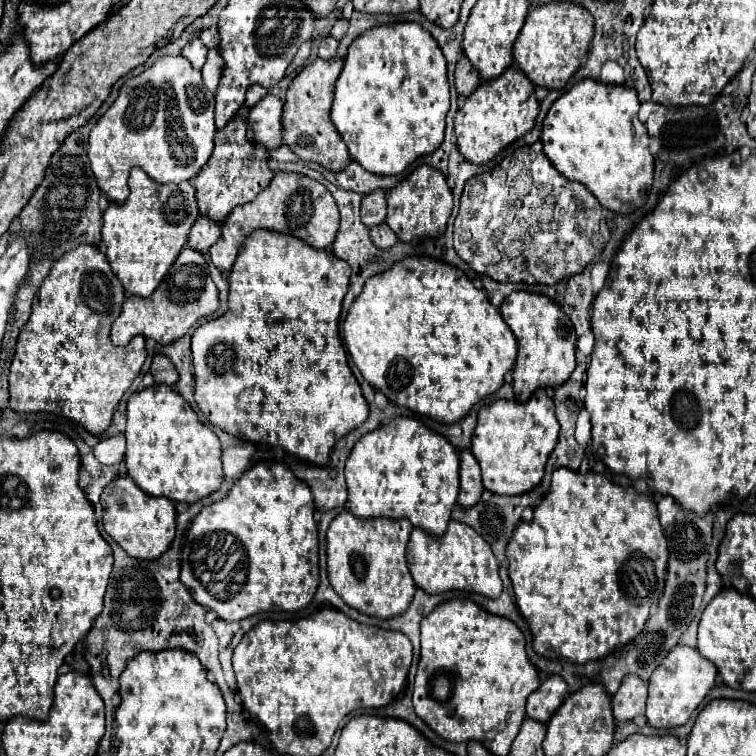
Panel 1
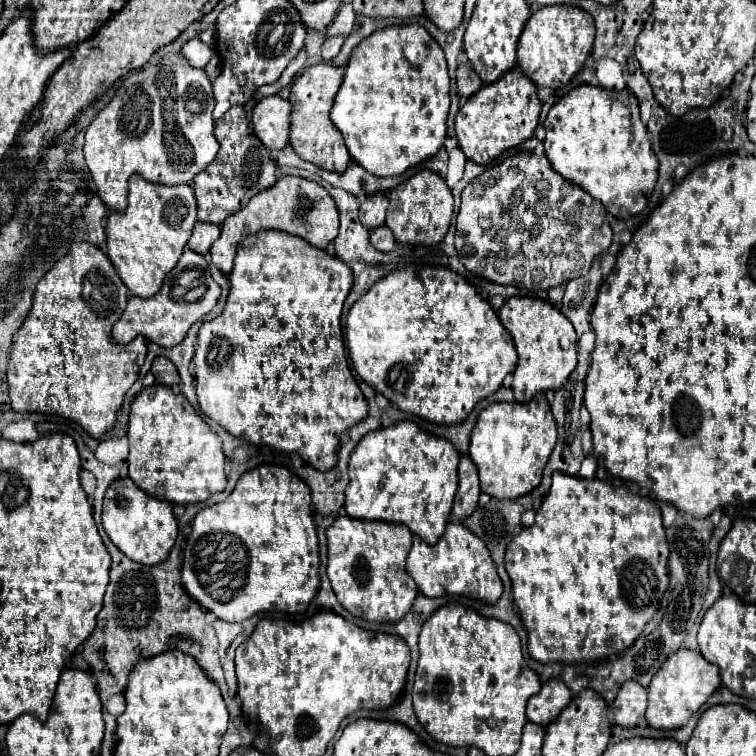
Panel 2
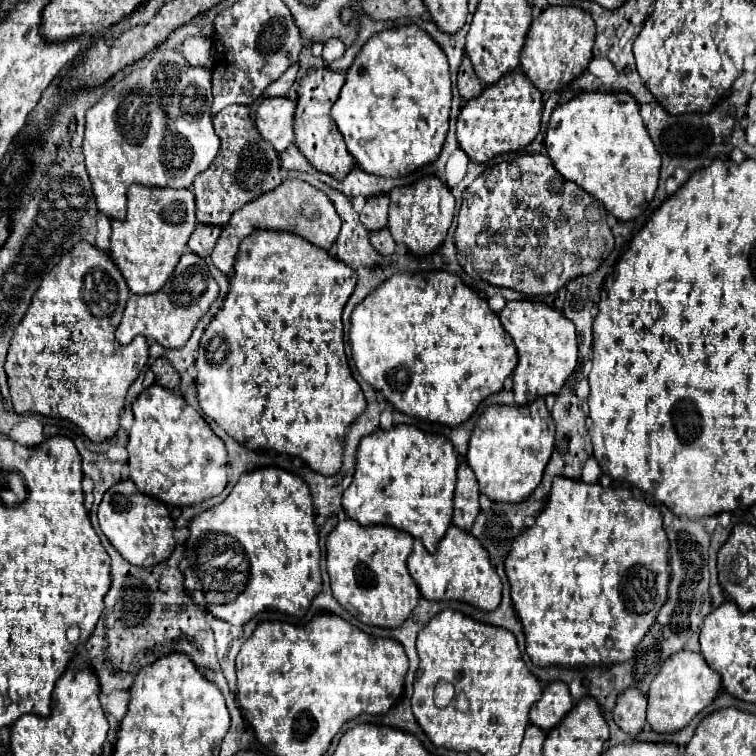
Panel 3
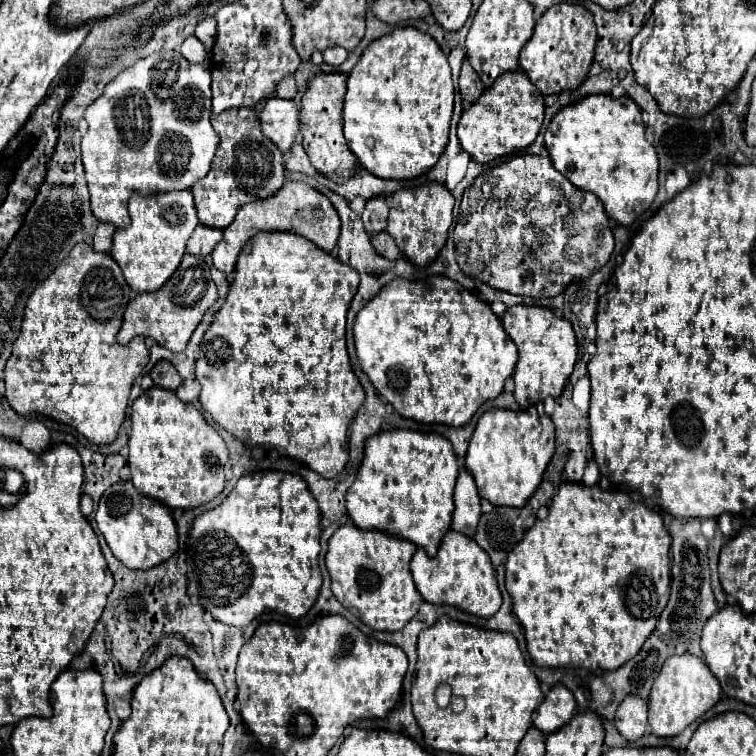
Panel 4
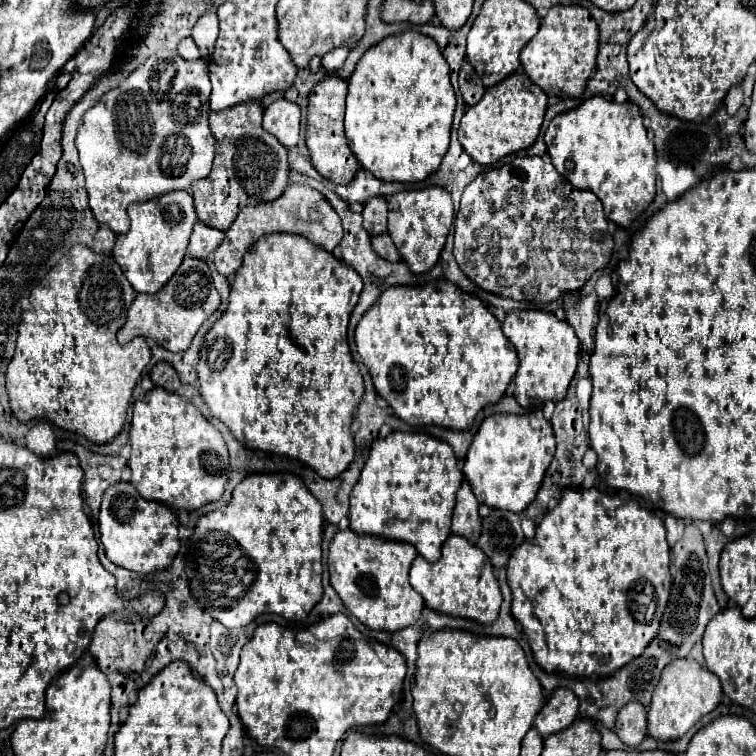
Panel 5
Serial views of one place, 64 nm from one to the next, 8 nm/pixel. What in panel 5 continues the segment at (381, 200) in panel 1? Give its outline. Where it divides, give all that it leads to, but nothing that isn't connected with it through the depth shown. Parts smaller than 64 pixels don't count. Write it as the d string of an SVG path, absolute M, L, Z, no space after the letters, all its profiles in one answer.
M374 196L364 204L364 212L362 212L364 228L370 234L376 236L386 232L386 216L388 216L388 204L382 196Z

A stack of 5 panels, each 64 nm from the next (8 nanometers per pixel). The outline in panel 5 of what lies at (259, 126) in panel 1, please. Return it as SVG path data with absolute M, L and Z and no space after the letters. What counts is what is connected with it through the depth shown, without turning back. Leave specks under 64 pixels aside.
M284 98L272 102L264 110L262 126L266 132L278 138L284 148L292 148L298 144L300 138L300 108L294 102Z

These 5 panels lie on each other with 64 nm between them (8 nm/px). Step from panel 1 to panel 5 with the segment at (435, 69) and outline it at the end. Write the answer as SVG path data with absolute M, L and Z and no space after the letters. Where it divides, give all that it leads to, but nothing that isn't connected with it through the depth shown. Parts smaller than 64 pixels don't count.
M412 30L388 36L368 48L348 78L344 128L350 150L380 180L424 180L440 166L448 150L454 108L450 68L436 42Z

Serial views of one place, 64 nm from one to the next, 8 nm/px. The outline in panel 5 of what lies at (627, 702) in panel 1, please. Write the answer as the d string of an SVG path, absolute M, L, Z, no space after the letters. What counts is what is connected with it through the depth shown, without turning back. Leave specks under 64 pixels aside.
M636 700L620 708L614 730L624 744L638 746L646 736L646 708L642 704L636 704Z

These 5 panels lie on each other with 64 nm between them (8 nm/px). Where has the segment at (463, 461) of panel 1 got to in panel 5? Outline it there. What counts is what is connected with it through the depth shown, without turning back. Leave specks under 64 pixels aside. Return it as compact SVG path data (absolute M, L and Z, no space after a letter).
M468 480L460 486L460 492L456 494L456 508L452 518L452 532L458 536L468 538L470 542L476 542L480 536L480 514L478 514L480 502L476 500L472 486Z

